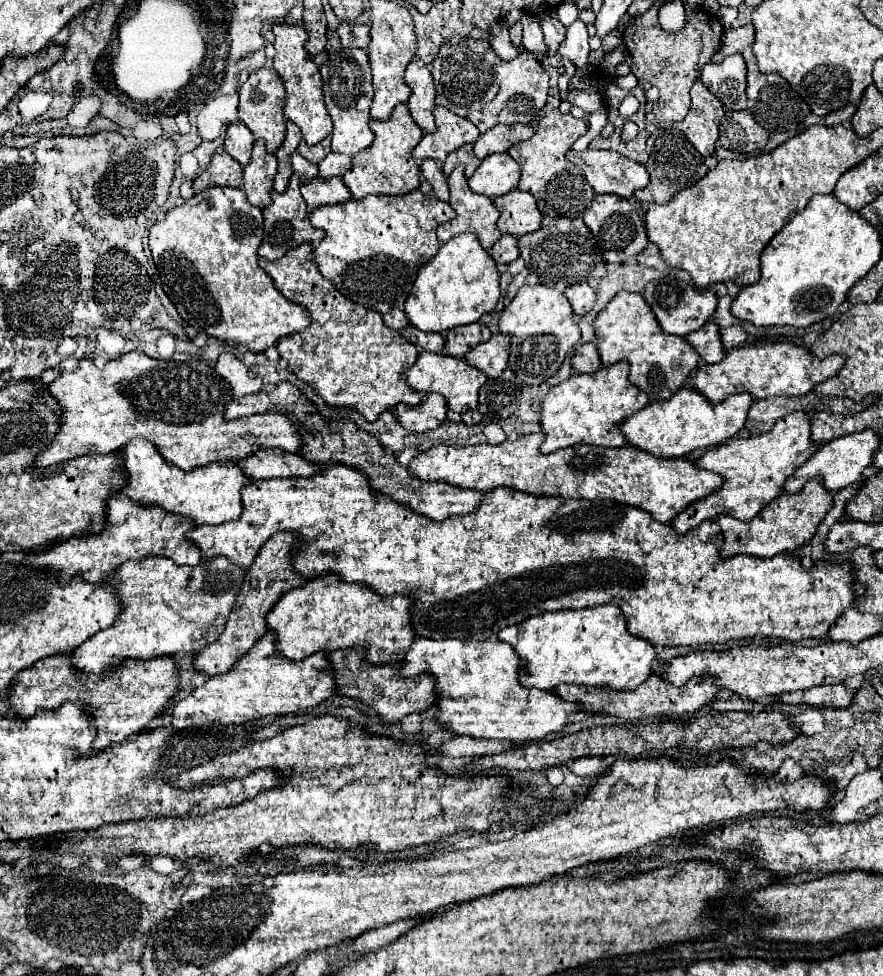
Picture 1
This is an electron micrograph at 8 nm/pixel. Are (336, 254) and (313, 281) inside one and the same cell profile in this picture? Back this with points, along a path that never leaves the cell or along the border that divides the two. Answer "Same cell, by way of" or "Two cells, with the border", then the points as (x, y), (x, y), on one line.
Two cells, with the border (314, 245), (313, 256), (315, 262), (317, 262), (319, 272), (325, 278), (328, 278), (343, 296), (346, 296), (350, 301), (364, 306)

